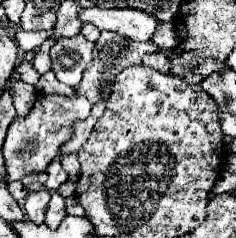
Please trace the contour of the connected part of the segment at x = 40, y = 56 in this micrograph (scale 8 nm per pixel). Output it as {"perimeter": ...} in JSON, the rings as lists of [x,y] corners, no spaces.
{"perimeter":[[[45,40],[45,42],[41,44],[37,56],[35,56],[33,66],[35,66],[35,70],[37,70],[39,74],[45,74],[47,70],[51,70],[51,58],[49,58],[49,50],[51,50],[51,46],[53,46],[53,42],[51,42],[51,40]]]}

